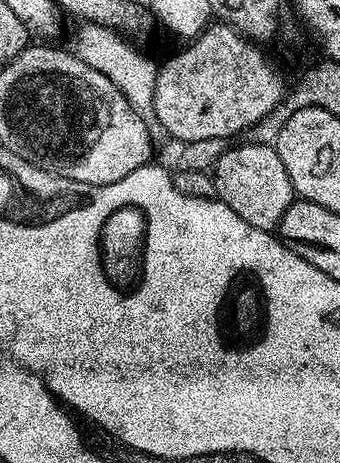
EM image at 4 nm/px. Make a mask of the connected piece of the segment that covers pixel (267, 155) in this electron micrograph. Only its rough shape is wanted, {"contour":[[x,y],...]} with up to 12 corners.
{"contour":[[270,143],[218,157],[215,198],[275,232],[297,198]]}

